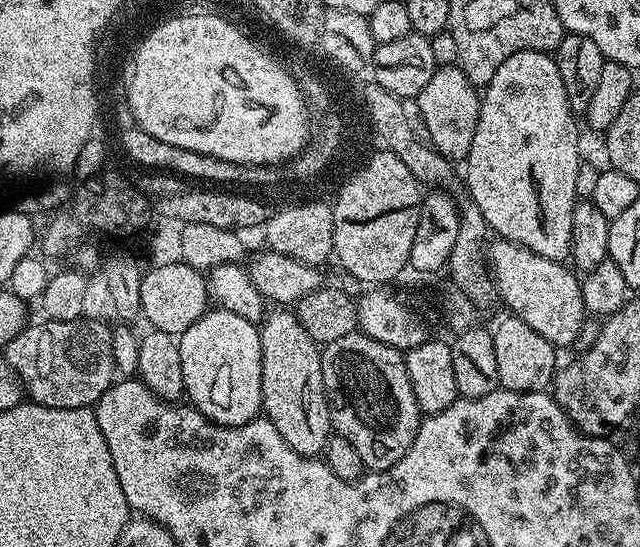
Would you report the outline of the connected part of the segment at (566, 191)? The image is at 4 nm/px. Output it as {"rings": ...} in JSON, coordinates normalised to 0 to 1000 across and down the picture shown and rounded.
{"rings":[[[847,91],[808,95],[775,128],[769,150],[758,155],[747,201],[744,252],[725,294],[725,336],[733,364],[750,377],[759,415],[783,437],[798,439],[858,475],[883,477],[892,466],[894,399],[905,364],[900,322],[903,287],[903,219],[891,192],[891,174],[864,101]]]}

